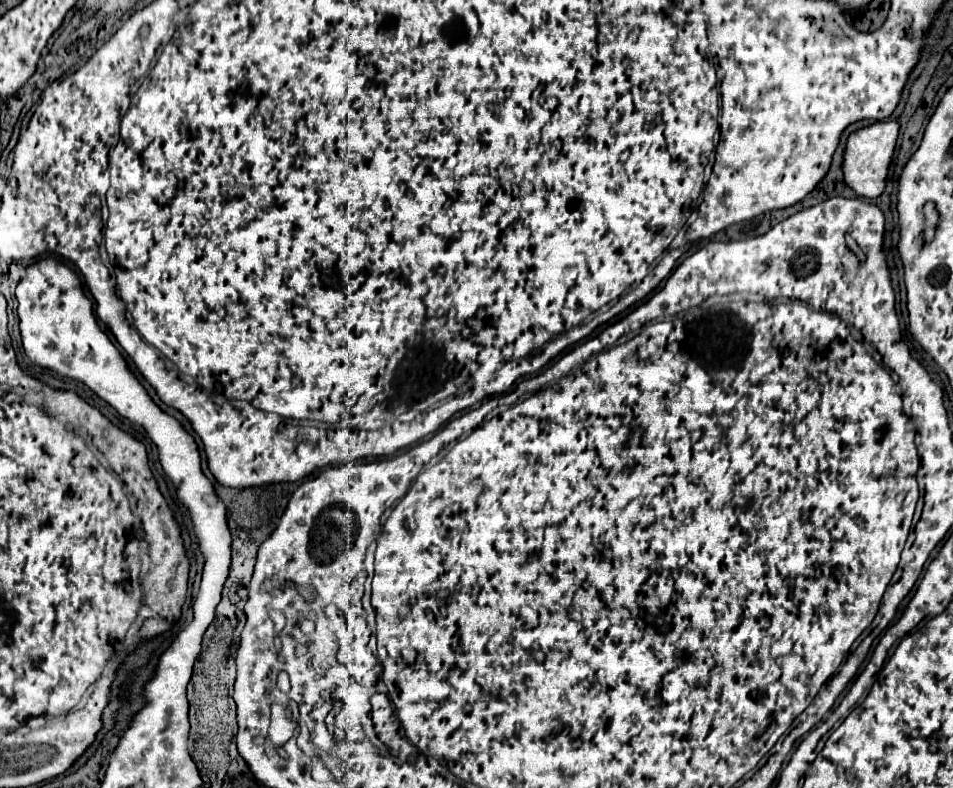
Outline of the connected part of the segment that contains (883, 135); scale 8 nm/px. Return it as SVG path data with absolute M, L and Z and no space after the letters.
M876 121L868 127L856 129L848 135L846 139L846 149L844 149L844 163L842 163L842 173L846 185L858 195L866 199L874 199L884 191L886 175L888 175L888 165L894 153L894 145L898 139L898 129L900 125L896 121Z

